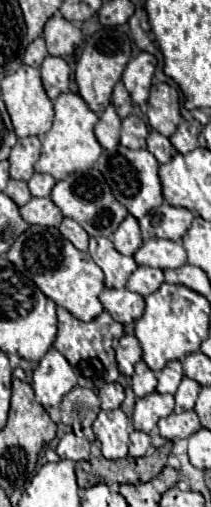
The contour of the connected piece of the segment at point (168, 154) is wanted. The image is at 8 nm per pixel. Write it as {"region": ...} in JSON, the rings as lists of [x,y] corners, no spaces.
{"region":[[[151,131],[151,133],[149,133],[149,137],[147,137],[147,149],[155,155],[155,159],[157,159],[159,163],[167,163],[167,161],[177,153],[175,147],[169,143],[169,139],[163,137],[163,135],[157,133],[157,131]]]}

